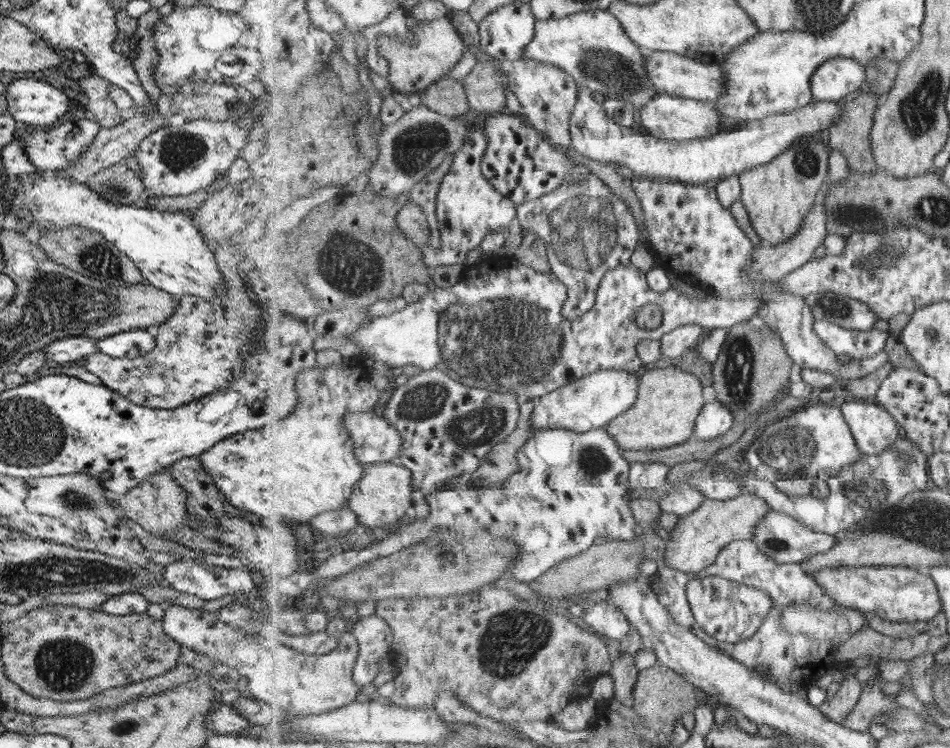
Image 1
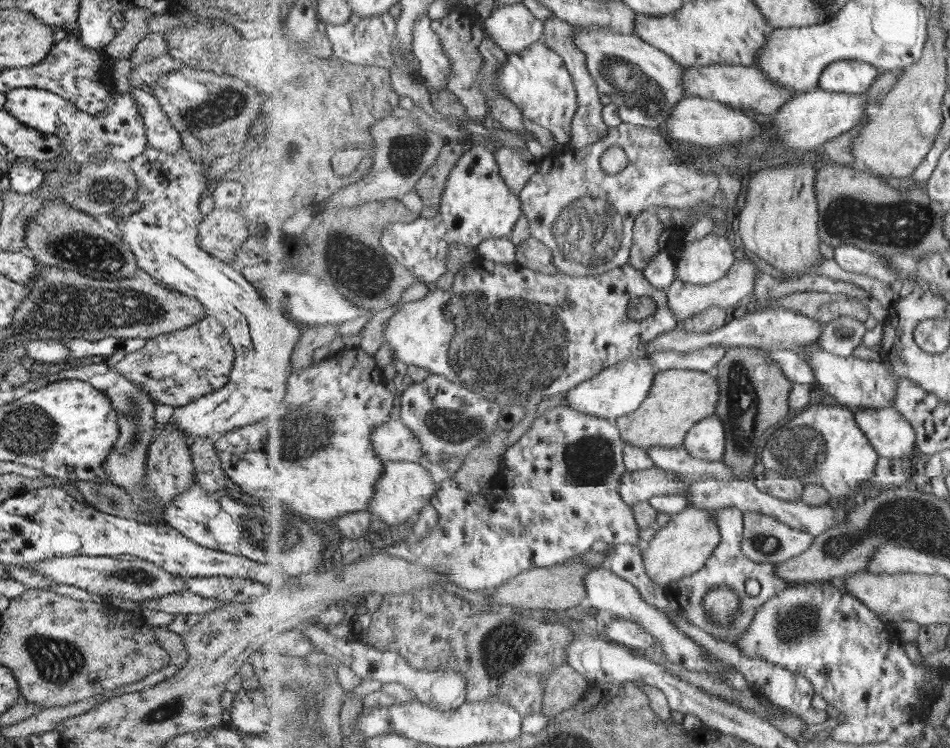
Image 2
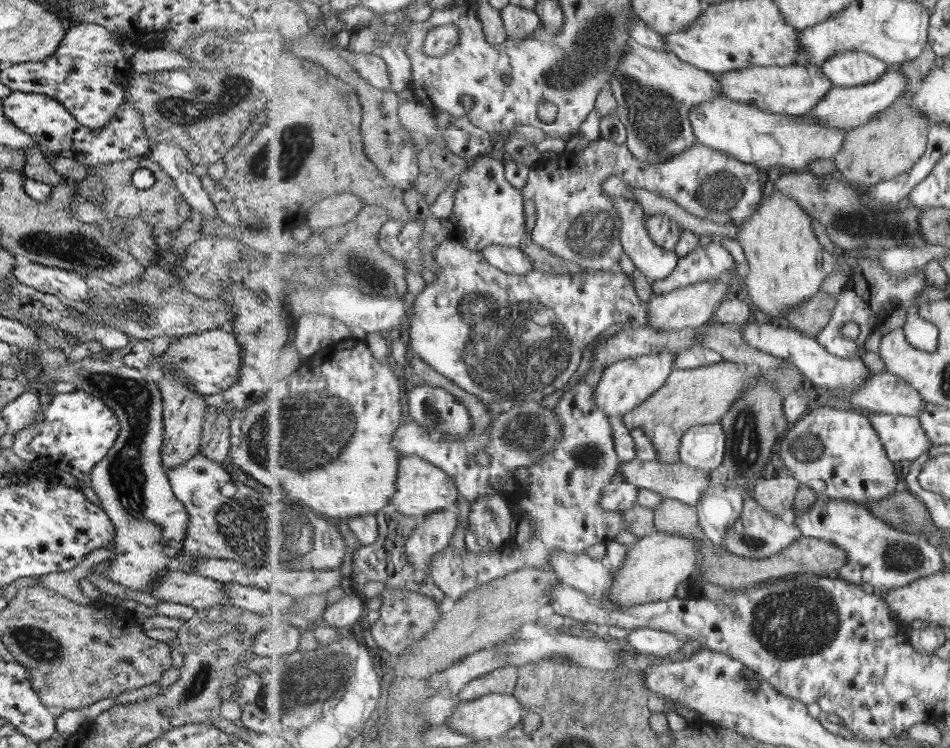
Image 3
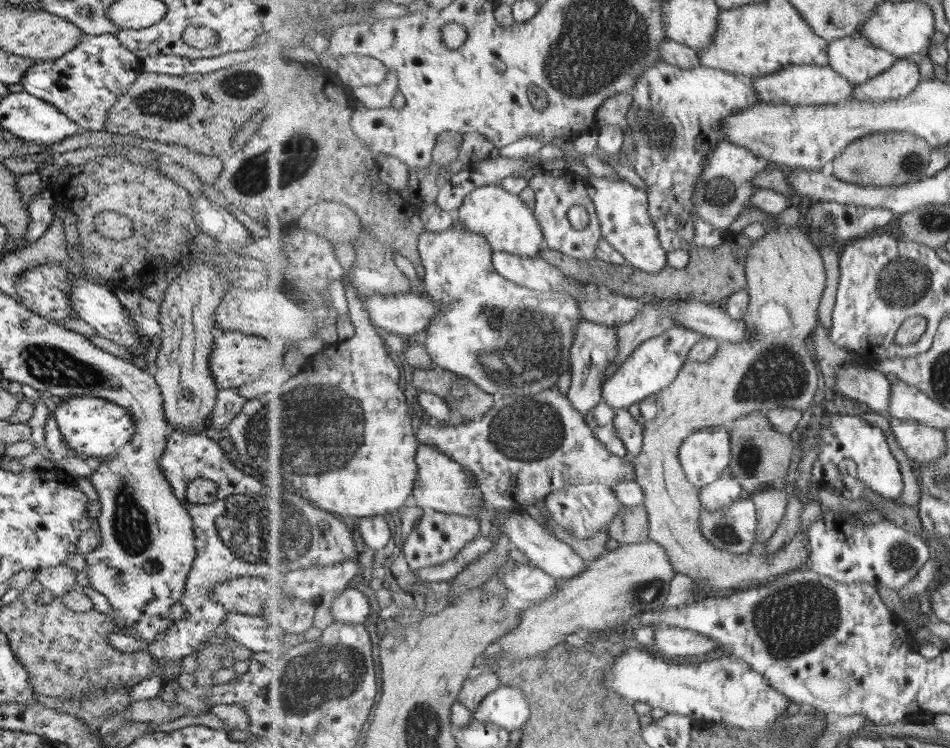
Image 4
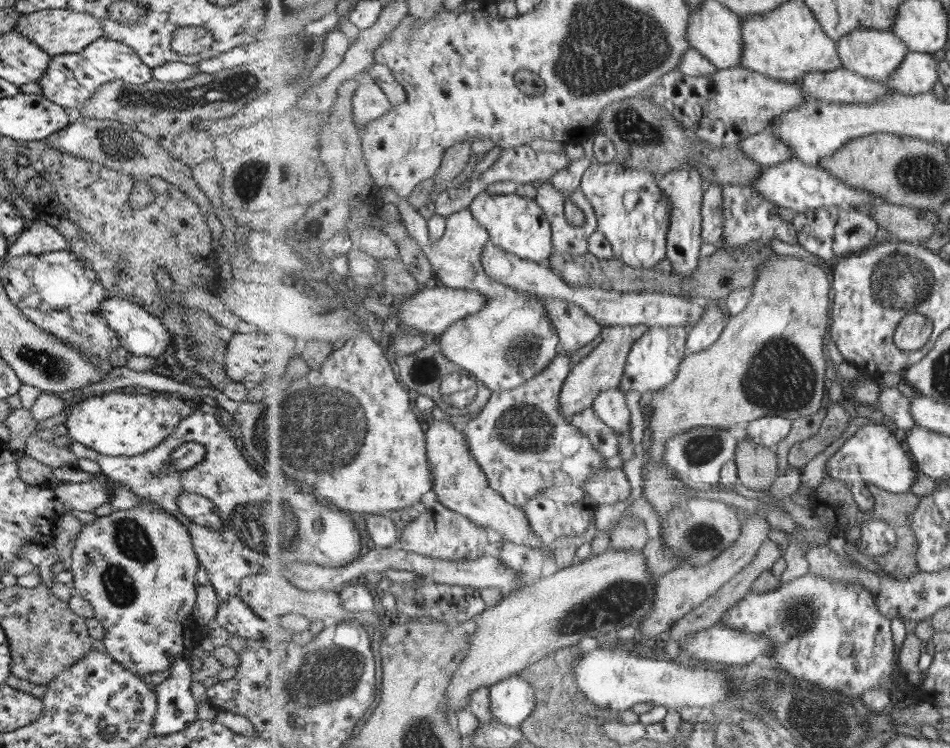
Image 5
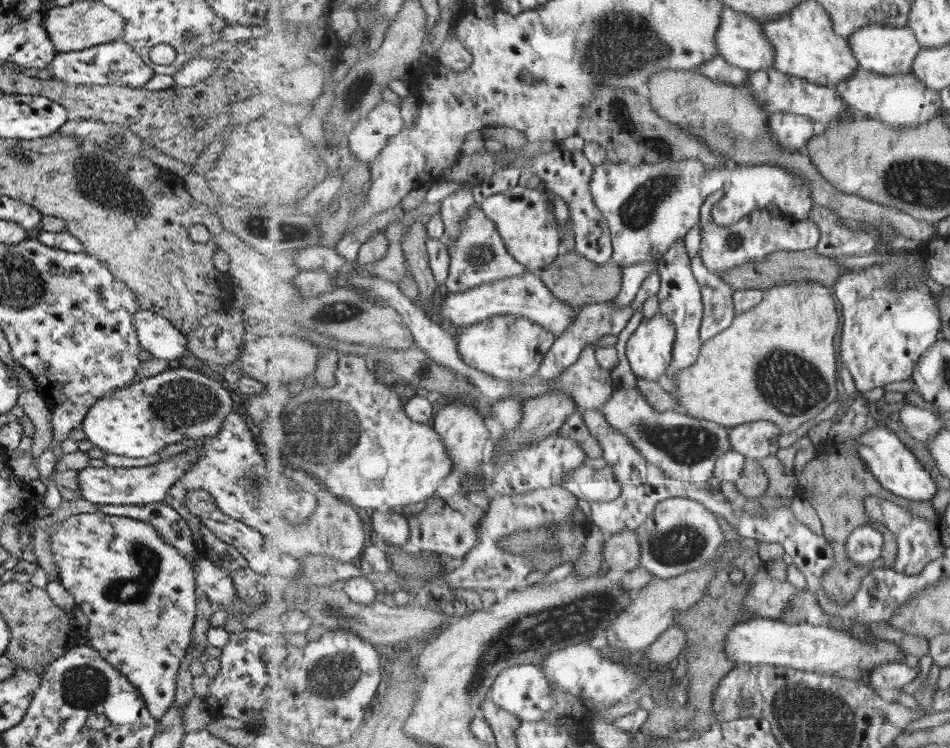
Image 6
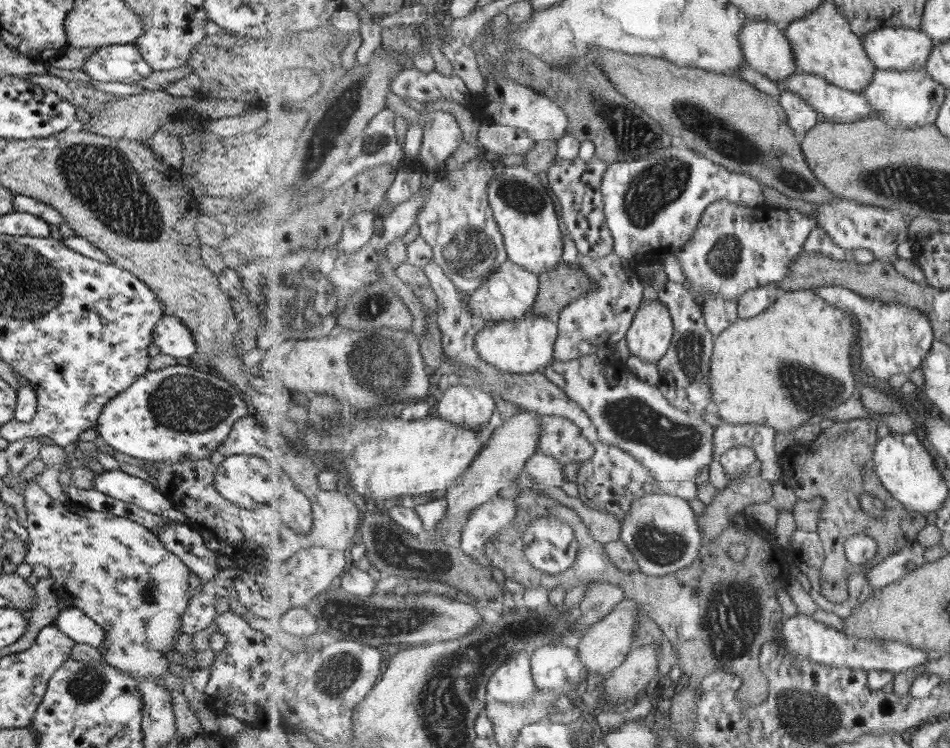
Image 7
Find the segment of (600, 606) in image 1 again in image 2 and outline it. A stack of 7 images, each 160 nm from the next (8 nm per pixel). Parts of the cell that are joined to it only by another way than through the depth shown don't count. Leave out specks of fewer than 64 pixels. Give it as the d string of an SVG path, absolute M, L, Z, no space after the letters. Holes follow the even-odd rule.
M613 616L606 626L605 634L609 639L635 651L649 648L657 643L656 638L642 626L624 617Z

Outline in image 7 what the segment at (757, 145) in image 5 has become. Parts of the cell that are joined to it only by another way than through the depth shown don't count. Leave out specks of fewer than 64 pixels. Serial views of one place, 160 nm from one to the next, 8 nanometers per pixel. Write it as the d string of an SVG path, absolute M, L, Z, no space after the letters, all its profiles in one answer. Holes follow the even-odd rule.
M783 90L779 101L788 113L788 123L801 139L817 123L821 122L821 114L808 101L796 92Z

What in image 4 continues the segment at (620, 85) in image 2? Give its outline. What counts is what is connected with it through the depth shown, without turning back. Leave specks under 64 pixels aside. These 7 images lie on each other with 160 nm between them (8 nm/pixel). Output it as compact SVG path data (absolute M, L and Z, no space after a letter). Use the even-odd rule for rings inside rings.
M661 61L649 67L634 84L633 102L626 114L636 146L635 172L647 182L650 189L649 212L660 232L661 244L667 252L691 251L695 240L696 184L704 169L704 160L713 144L727 141L720 124L735 115L761 103L749 78L719 68L682 69Z

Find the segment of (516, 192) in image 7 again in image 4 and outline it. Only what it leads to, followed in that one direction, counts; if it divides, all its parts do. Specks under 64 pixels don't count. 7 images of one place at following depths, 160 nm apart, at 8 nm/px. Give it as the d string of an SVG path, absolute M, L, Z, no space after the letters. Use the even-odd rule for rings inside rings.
M500 183L476 188L463 206L454 213L454 222L462 222L471 232L480 233L495 251L524 257L537 257L546 249L546 238L536 213L519 196L508 192Z

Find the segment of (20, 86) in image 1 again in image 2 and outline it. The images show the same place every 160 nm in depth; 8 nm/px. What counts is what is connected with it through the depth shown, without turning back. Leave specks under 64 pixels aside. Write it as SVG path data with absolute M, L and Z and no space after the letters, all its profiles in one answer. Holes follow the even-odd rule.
M21 87L4 92L2 109L17 122L43 134L55 135L64 144L73 162L87 164L97 153L104 154L104 160L115 158L127 162L137 156L147 145L143 123L135 108L130 93L119 94L109 113L103 117L93 117L81 112L74 104L42 88Z

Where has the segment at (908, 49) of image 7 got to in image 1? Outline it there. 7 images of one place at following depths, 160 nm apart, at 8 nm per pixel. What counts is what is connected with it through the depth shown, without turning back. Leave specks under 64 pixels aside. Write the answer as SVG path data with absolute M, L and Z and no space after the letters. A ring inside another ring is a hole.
M849 58L827 60L812 76L812 95L815 102L833 102L847 94L866 89L866 64Z

